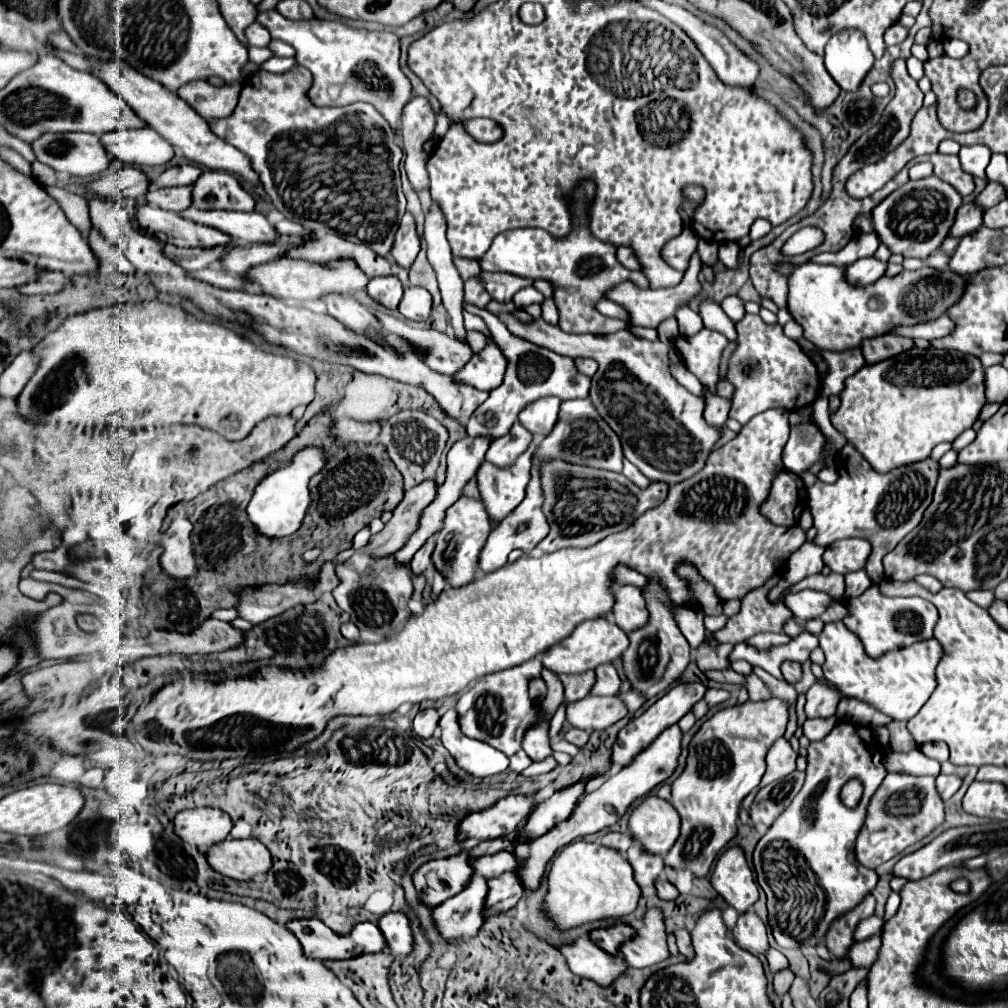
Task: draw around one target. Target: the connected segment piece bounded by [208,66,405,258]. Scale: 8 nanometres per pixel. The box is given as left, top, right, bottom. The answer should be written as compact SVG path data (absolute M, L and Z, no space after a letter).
M297 66L285 74L259 70L245 80L235 112L229 118L208 120L209 126L219 138L251 158L265 194L285 218L319 234L337 232L341 238L355 244L363 242L377 254L389 258L395 232L405 214L405 196L399 178L401 148L395 142L393 128L369 102L355 102L341 108L319 108L309 96L305 96L309 88L311 72L307 68Z

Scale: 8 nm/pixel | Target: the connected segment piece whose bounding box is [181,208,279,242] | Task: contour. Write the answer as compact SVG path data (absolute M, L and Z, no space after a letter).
M187 208L185 212L181 212L181 216L217 228L237 238L239 242L273 242L279 238L275 226L267 220L265 214L259 212L227 212L227 210L199 212L195 208Z

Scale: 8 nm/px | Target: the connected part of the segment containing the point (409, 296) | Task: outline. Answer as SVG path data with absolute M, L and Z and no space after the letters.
M411 286L405 290L403 300L399 304L399 312L413 322L423 322L431 314L431 294L425 288Z

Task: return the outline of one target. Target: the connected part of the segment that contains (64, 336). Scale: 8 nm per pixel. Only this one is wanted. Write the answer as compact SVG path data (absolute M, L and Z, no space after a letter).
M143 302L143 304L115 304L109 308L97 308L89 310L85 314L69 316L61 328L51 332L43 344L37 344L33 348L33 356L37 358L37 370L31 376L31 380L25 384L23 392L17 398L17 412L23 420L29 420L33 424L75 424L83 426L87 430L103 430L107 426L111 428L129 428L129 430L145 430L149 426L173 426L173 424L193 424L201 428L209 428L211 432L217 432L225 440L243 440L249 436L249 432L265 418L269 416L281 416L281 414L291 414L293 408L297 406L307 406L313 396L313 384L315 384L315 372L303 364L295 362L289 356L275 356L260 348L255 348L253 344L245 342L241 336L235 332L213 324L213 322L199 322L199 320L187 320L185 312L175 306L159 304L159 302Z

